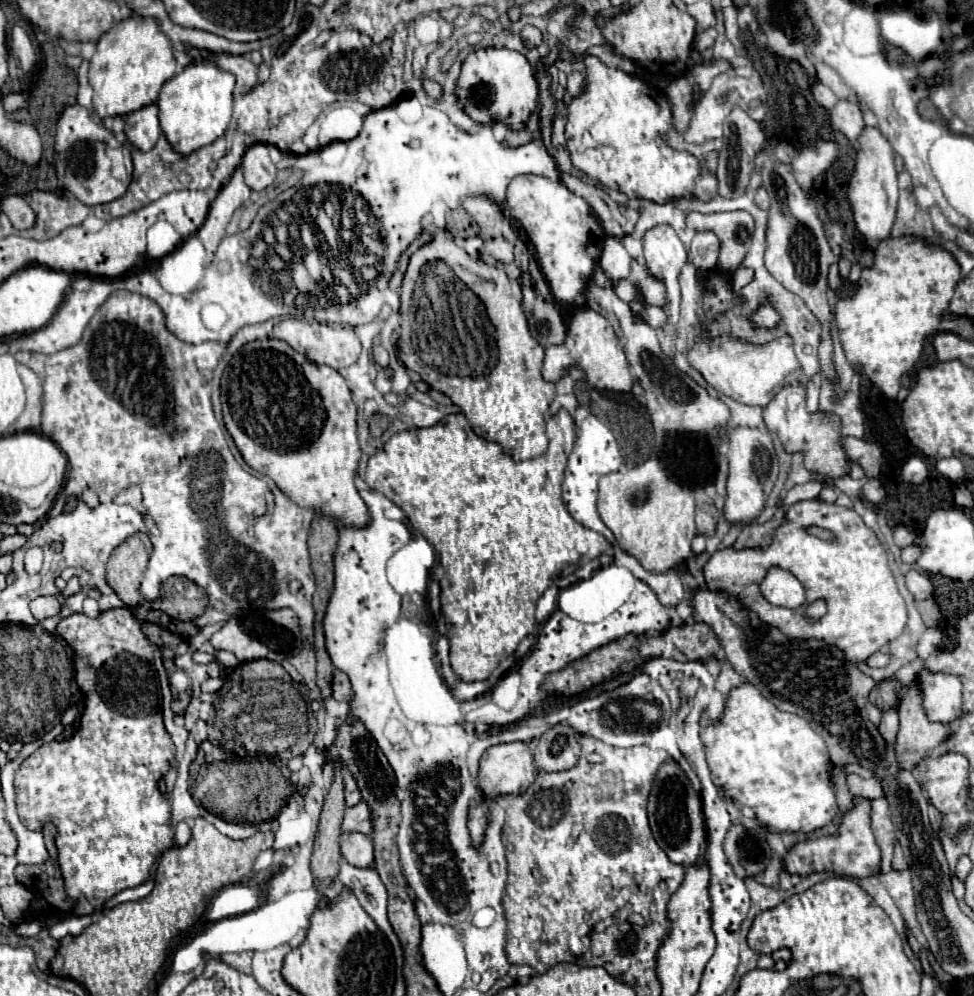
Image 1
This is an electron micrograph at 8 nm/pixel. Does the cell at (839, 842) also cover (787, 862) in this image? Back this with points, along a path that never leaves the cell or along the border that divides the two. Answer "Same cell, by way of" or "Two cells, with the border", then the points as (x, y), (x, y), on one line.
Same cell, by way of (814, 846), (800, 850)

